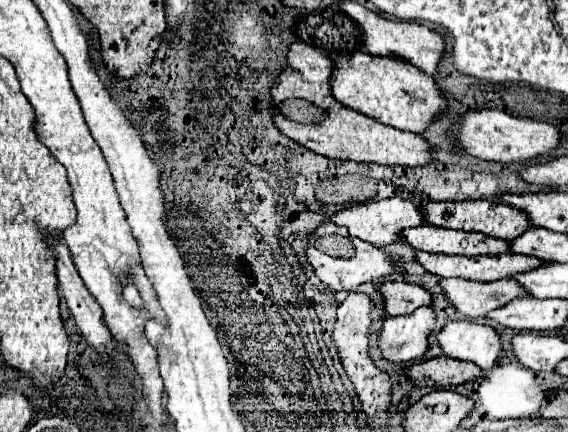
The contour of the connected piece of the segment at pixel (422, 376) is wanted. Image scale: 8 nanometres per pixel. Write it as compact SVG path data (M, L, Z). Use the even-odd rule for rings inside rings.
M442 355L430 361L416 363L406 371L406 375L418 387L452 387L480 379L484 377L484 371L474 363Z

